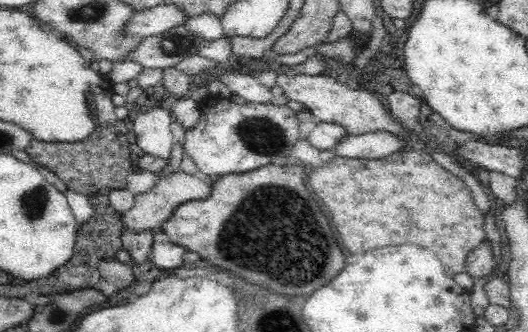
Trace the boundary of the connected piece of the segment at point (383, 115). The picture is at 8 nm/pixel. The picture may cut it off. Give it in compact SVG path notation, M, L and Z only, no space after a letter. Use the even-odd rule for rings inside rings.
M280 74L276 84L283 88L287 99L303 104L319 123L341 124L348 135L362 136L376 131L389 132L395 137L409 138L408 131L391 116L380 96L362 89L349 89L343 82L339 82L329 75L295 74L289 76Z

